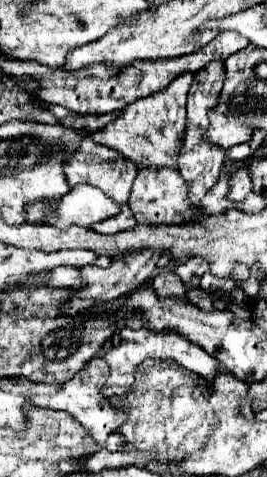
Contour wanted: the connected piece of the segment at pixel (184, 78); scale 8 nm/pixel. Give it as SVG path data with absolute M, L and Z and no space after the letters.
M183 73L183 75L175 77L165 89L129 103L117 119L107 123L103 129L91 133L91 139L99 145L107 145L107 147L119 151L121 155L129 157L133 163L137 163L137 167L179 169L177 159L183 149L187 125L186 101L193 79L193 73Z

